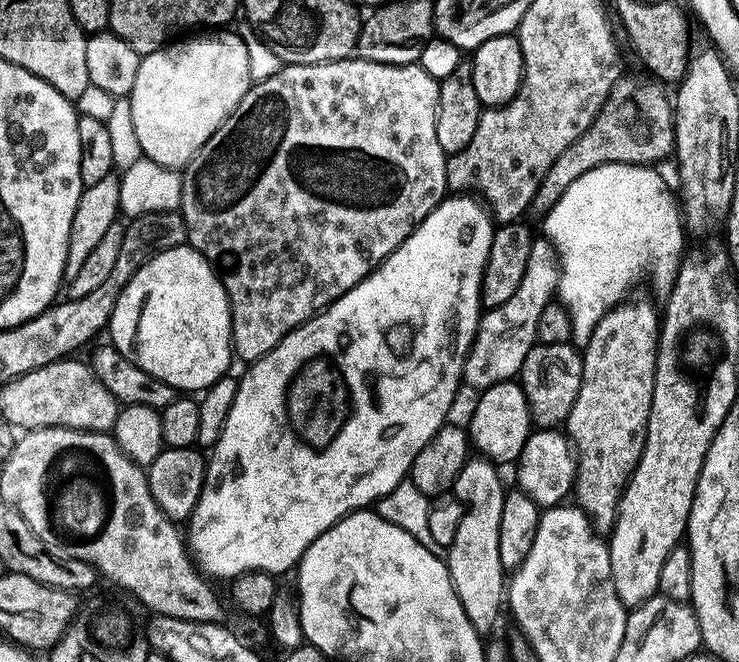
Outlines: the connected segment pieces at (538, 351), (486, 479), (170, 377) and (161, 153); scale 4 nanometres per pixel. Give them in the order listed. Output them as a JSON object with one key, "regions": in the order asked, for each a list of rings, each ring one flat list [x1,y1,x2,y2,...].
{"regions":[[[535,343,526,354,526,358,520,367,518,383,528,403,528,412,532,415,533,425,540,430,556,430,567,421,570,410,574,406,574,398,578,398,578,390,582,383,582,370,584,361,581,353,571,343,566,344,542,344]],[[472,458,465,463,464,469,458,474,454,495,464,502,465,509,462,522,458,526,458,534,454,534,452,547,446,552,448,573,458,594,458,602,462,602,462,610,466,610,466,618,470,618,474,630,481,634,487,634,495,626,496,619,500,616,500,602,502,606,506,596,506,573,498,558,498,530,502,522,506,488,505,485,500,485,500,476,496,471,498,468,493,461,487,458]],[[191,246,159,249,141,264,120,291,112,316,108,319,107,331,112,332,111,343,115,344,122,355,134,360,139,368,146,370,154,378,162,378,162,382,166,382,171,388,185,388,188,391,185,393,188,394,209,388,219,376,229,371,228,363,234,360,228,295,224,292,224,285,220,283,217,269]],[[220,30,217,36,196,36,193,40,180,40,176,45,165,46,149,56,143,57,138,66,138,78,130,93,134,130,138,133,141,153,147,159,167,168,183,169,194,154,222,126,222,122,238,106,240,99,248,92,253,80,248,67,251,65,250,48,232,30]]]}

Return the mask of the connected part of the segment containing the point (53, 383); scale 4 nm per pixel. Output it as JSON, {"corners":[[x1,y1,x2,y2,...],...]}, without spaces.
{"corners":[[65,358,58,360,58,366,46,365,46,370,34,368,32,371,22,374,20,377,28,378,26,388,36,388,36,392,42,392,42,400,46,398,60,410,58,428,78,428,90,432,107,433,114,426,118,411,118,401,98,382,92,375,92,369,87,363,84,364,80,358]]}

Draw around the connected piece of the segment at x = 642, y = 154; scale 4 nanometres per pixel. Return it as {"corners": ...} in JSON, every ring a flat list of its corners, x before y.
{"corners":[[625,78,617,79,610,90,608,101,600,107,590,126,579,138,546,170,546,178,538,186,532,199,531,211,546,214,574,186,582,174,594,170,606,163,647,164,659,165,659,160,664,160,674,152,674,112,664,100,648,100,644,104,644,112,632,99,636,96,636,88]]}

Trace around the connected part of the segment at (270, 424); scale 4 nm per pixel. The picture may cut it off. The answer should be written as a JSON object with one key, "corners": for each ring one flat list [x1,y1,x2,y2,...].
{"corners":[[456,194,451,198,441,200,435,210,380,263,375,272,369,272,367,278,358,286,354,286,334,303,317,311,311,320,289,332,282,338,280,345,267,352,261,360,255,361,245,376,239,377,240,385,234,398,234,406,230,406,230,414,226,418,220,441,210,449,212,457,209,455,206,460,204,488,186,521,187,551,205,577,217,576,218,579,228,582,233,576,240,576,244,572,291,573,299,565,301,557,310,542,314,542,314,538,318,538,349,512,367,509,390,490,394,490,394,486,401,484,411,473,416,455,427,446,430,438,434,438,437,430,445,427,447,420,444,419,456,400,456,391,462,388,464,357,468,354,468,348,480,324,480,280,484,276,494,231,489,213,475,199,464,194]]}

